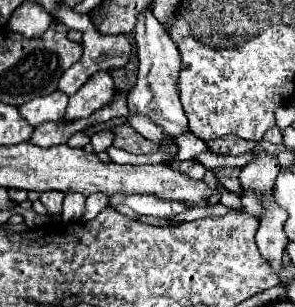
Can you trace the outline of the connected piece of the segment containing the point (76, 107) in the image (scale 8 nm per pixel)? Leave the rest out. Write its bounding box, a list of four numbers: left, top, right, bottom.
[62,71,116,123]

